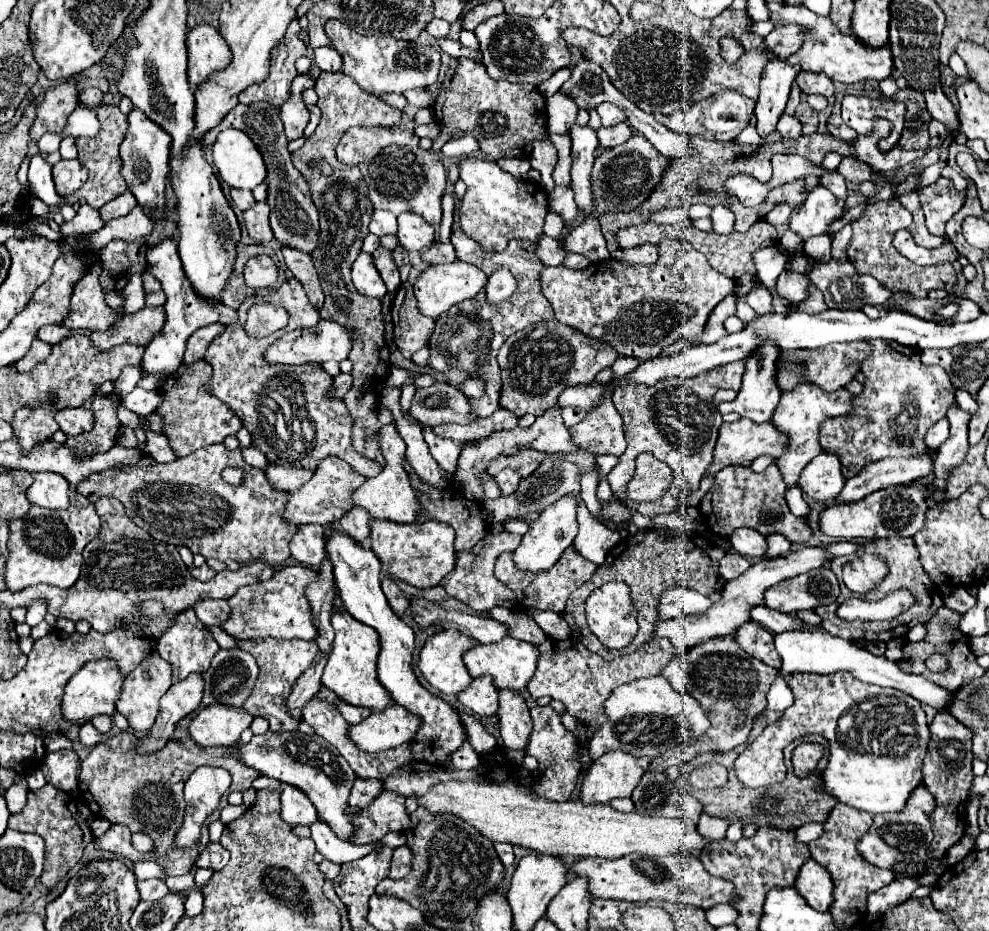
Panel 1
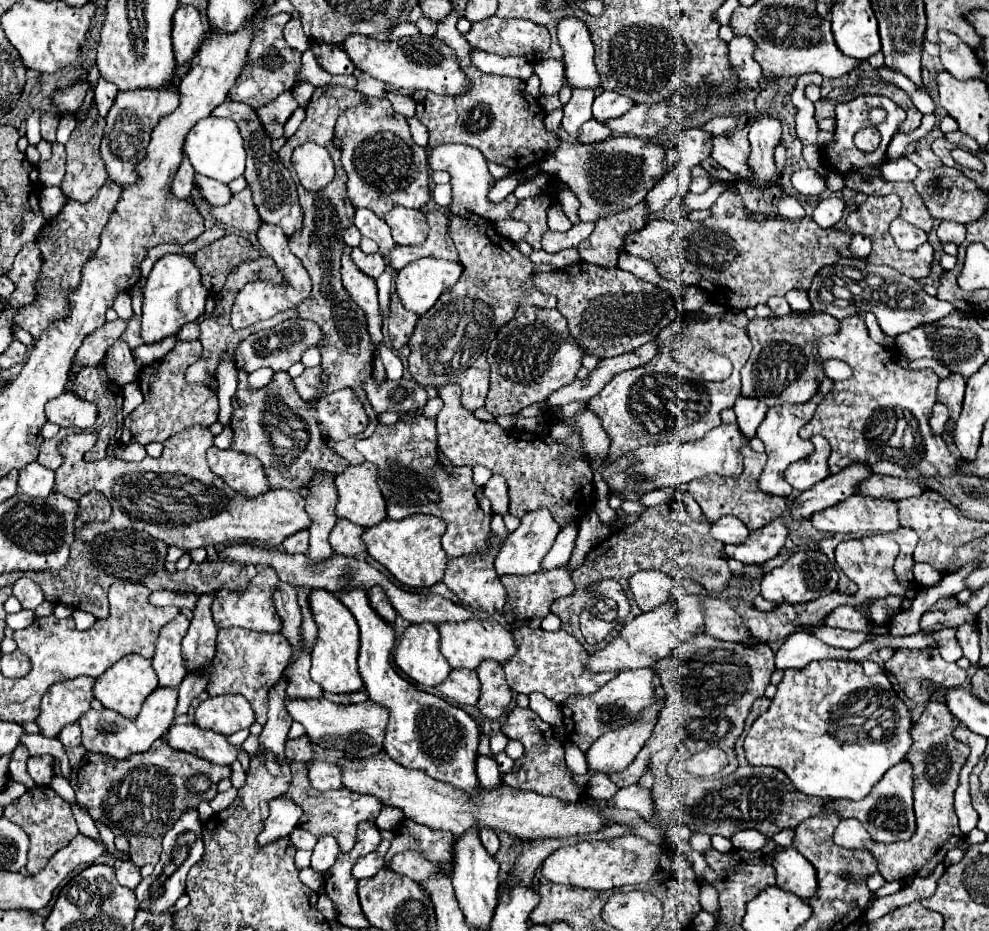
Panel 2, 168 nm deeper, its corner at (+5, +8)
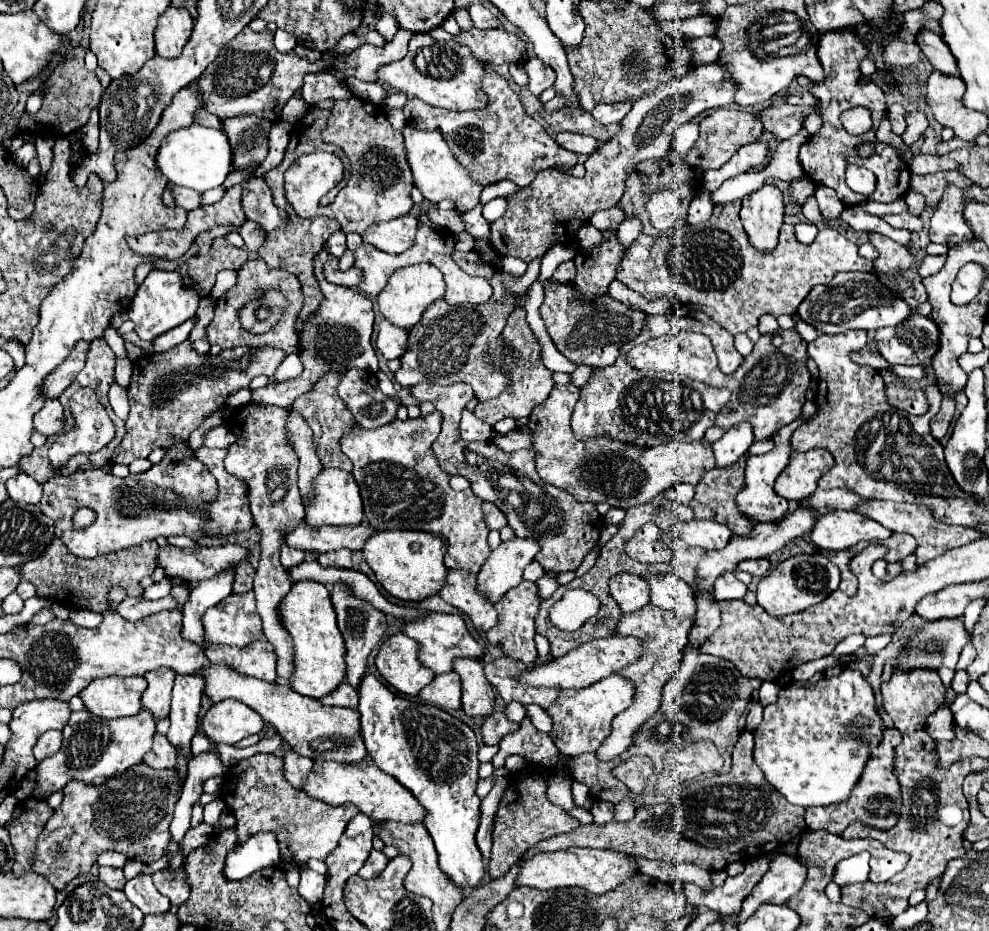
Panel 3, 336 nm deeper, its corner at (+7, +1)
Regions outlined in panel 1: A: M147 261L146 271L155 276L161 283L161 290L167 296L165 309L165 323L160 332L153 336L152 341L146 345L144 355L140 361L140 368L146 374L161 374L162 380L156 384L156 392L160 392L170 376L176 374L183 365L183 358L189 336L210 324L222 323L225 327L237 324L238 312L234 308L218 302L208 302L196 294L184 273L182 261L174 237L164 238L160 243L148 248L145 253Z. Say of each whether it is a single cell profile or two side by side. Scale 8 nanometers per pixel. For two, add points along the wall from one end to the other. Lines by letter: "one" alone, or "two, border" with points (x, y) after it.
A: one

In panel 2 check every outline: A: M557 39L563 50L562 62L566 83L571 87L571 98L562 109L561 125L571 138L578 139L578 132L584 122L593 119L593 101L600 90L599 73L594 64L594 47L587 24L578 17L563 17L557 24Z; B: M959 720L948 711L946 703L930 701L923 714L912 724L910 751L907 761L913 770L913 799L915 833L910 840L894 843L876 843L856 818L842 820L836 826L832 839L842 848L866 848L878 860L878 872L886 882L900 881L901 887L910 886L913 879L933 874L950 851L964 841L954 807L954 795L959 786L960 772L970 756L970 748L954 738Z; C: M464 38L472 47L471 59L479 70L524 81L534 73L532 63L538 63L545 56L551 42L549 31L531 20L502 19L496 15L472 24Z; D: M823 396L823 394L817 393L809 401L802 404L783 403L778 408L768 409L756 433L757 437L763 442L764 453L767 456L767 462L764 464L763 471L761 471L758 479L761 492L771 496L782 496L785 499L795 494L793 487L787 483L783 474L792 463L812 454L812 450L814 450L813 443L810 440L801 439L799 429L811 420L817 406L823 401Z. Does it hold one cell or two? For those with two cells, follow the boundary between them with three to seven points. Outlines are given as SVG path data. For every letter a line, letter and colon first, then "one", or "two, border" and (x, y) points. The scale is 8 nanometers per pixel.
A: two, border (571, 87), (591, 87), (597, 91)
B: one
C: two, border (472, 48), (503, 55), (522, 56), (531, 63)
D: one

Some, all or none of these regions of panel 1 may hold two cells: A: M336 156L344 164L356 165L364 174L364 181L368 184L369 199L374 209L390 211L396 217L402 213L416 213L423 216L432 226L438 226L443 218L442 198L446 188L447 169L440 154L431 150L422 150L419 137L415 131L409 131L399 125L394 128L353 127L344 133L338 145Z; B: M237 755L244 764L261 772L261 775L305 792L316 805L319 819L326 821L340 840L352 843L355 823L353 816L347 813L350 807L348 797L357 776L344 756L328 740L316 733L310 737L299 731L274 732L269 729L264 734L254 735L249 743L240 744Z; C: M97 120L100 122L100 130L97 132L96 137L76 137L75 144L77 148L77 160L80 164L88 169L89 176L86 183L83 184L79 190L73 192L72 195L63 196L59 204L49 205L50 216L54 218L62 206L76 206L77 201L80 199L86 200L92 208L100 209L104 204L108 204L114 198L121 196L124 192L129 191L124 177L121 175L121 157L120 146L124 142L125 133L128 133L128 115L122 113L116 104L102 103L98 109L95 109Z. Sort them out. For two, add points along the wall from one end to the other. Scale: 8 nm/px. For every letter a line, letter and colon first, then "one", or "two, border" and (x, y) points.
A: one
B: one
C: one

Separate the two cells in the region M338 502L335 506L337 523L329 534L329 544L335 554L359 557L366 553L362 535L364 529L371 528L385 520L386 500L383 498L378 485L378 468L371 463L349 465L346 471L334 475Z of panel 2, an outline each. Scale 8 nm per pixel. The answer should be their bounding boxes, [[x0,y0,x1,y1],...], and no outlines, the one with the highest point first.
[[334,463,386,529],[329,518,366,557]]

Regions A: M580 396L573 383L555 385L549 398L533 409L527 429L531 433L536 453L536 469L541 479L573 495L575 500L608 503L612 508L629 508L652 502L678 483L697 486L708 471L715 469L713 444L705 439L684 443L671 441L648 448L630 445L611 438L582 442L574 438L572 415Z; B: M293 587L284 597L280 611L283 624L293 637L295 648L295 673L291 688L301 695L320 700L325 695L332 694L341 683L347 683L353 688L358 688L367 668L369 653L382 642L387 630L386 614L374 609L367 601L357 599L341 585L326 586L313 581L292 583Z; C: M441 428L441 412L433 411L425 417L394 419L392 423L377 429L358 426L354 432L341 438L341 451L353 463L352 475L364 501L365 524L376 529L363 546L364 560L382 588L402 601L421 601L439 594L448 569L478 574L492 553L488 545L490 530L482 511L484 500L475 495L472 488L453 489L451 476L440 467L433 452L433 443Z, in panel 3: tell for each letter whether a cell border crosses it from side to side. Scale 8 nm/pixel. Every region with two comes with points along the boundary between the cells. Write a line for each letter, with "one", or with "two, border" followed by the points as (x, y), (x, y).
A: one
B: two, border (329, 587), (336, 624), (344, 641), (346, 679)
C: two, border (376, 532), (398, 528), (433, 532), (445, 541), (443, 563), (448, 568)

